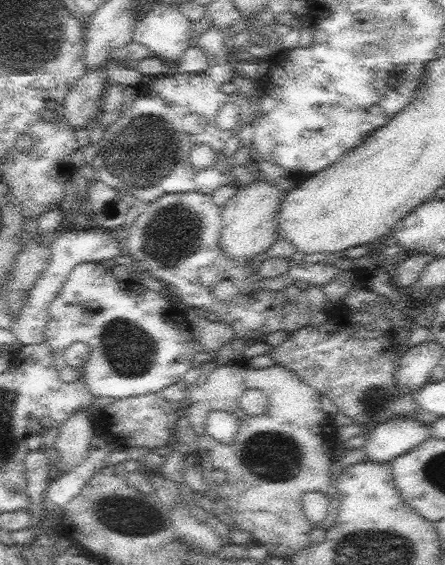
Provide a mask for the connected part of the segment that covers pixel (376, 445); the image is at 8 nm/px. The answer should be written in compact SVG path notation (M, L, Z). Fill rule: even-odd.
M391 419L373 427L361 451L369 463L391 463L395 457L421 445L425 439L429 439L429 433L419 421Z

